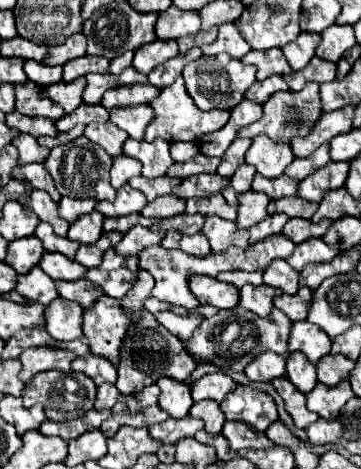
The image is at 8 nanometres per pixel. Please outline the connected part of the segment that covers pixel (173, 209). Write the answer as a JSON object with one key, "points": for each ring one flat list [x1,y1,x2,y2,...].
{"points":[[163,195,163,197,157,197,155,201,147,203,143,209,141,209,141,215,145,217,173,217,173,215,179,215,185,211,185,199,181,197,175,197,175,195]]}

